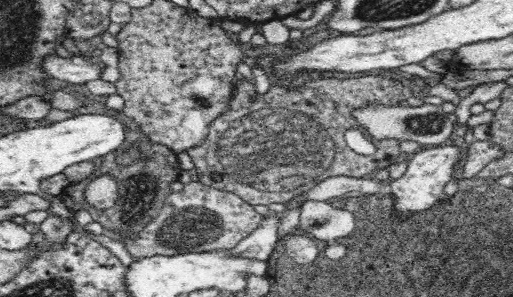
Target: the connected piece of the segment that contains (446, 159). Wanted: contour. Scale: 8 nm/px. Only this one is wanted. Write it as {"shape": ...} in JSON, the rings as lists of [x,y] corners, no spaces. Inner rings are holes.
{"shape":[[[454,145],[433,146],[414,153],[403,176],[392,179],[388,186],[388,191],[395,198],[397,215],[402,217],[402,215],[420,213],[422,208],[434,205],[444,195],[444,186],[451,183],[452,173],[454,173],[460,157],[462,157],[462,153]]]}

